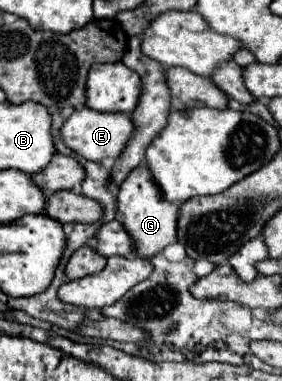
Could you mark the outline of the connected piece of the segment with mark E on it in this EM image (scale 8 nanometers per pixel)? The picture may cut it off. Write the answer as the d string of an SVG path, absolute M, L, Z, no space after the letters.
M76 109L70 119L64 121L60 127L62 143L72 149L76 155L88 159L88 161L104 161L104 159L116 159L118 153L126 147L126 141L130 139L130 133L134 129L134 123L126 113L94 113L92 109Z

